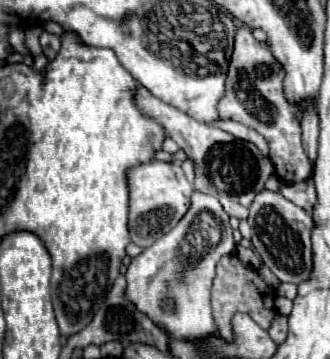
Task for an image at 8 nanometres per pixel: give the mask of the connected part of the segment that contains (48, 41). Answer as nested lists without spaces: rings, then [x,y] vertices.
[[[43,31],[43,33],[41,33],[41,47],[43,47],[43,53],[47,55],[47,59],[53,59],[53,57],[57,55],[59,47],[61,47],[59,37],[53,35],[53,33]]]

